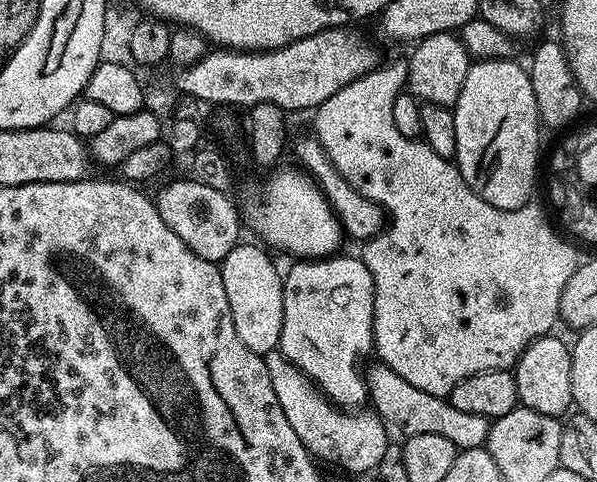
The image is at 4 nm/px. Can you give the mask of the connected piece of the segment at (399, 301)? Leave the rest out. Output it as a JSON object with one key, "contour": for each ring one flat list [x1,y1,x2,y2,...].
{"contour":[[403,59,396,60,393,64,385,63,377,67,374,72,367,72,364,76,358,77,350,86,342,86,338,94,330,94,326,102,322,102,314,110,316,116,312,120,314,138,322,146,326,158,334,166,346,182,358,190,368,200,379,204,385,213,390,217,390,223,384,231,372,240,363,245,362,259,366,270,370,272,372,285,374,286,374,314,372,315,372,341,374,352,379,363,390,366,398,378,410,382,410,386,418,386,418,390,426,390,426,394,434,394,445,398,451,397,452,388,458,386,466,378,470,378,479,372,489,372,490,370,508,370,515,365,525,348,536,339,537,336,547,336,553,331,552,322,556,322,560,311,560,295,570,282,572,275,576,273,578,259,576,252,567,244,559,231,552,229,552,224,548,221,548,216,536,205,536,202,529,202,514,210,498,210,490,206,462,178,462,174,456,169,455,163,451,159,442,157,433,150,423,139,403,136,398,134,398,128,394,126,394,98,405,91,408,80,408,65]]}

